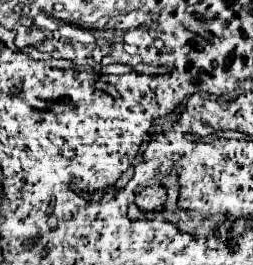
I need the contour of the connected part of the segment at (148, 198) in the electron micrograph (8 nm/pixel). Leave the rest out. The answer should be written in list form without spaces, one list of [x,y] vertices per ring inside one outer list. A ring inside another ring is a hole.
[[[154,184],[146,187],[137,194],[135,203],[142,211],[163,211],[165,207],[165,187],[160,184]]]

